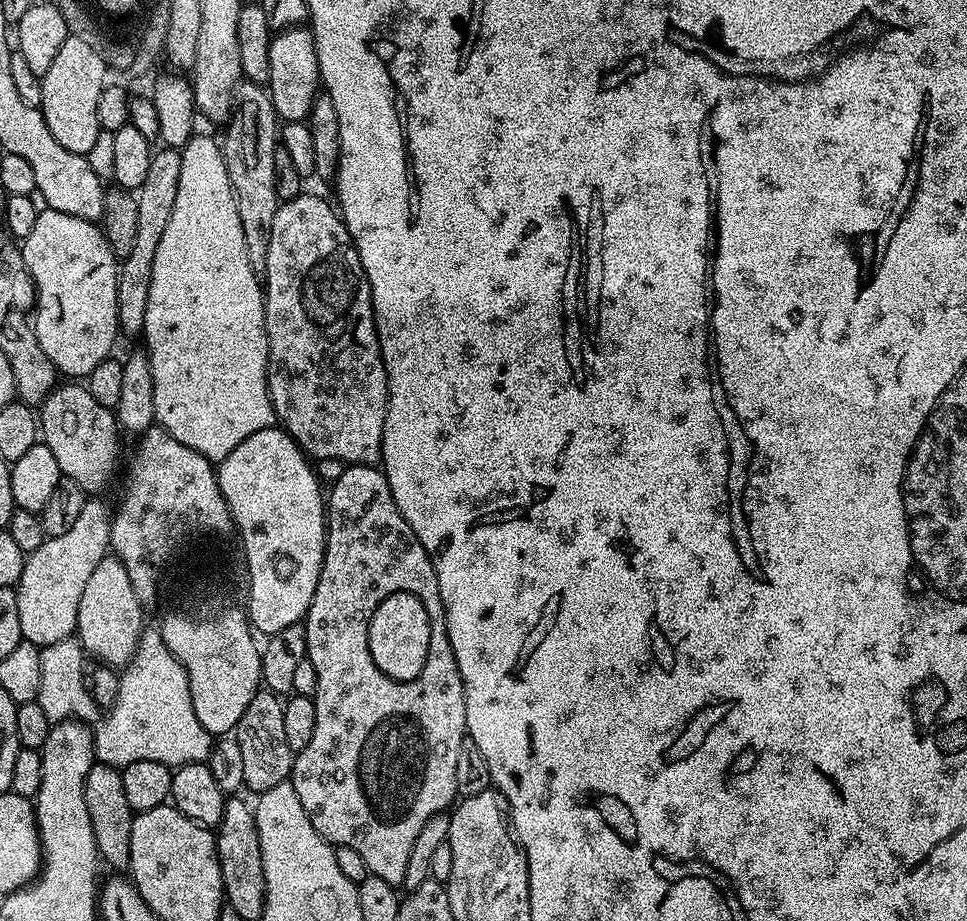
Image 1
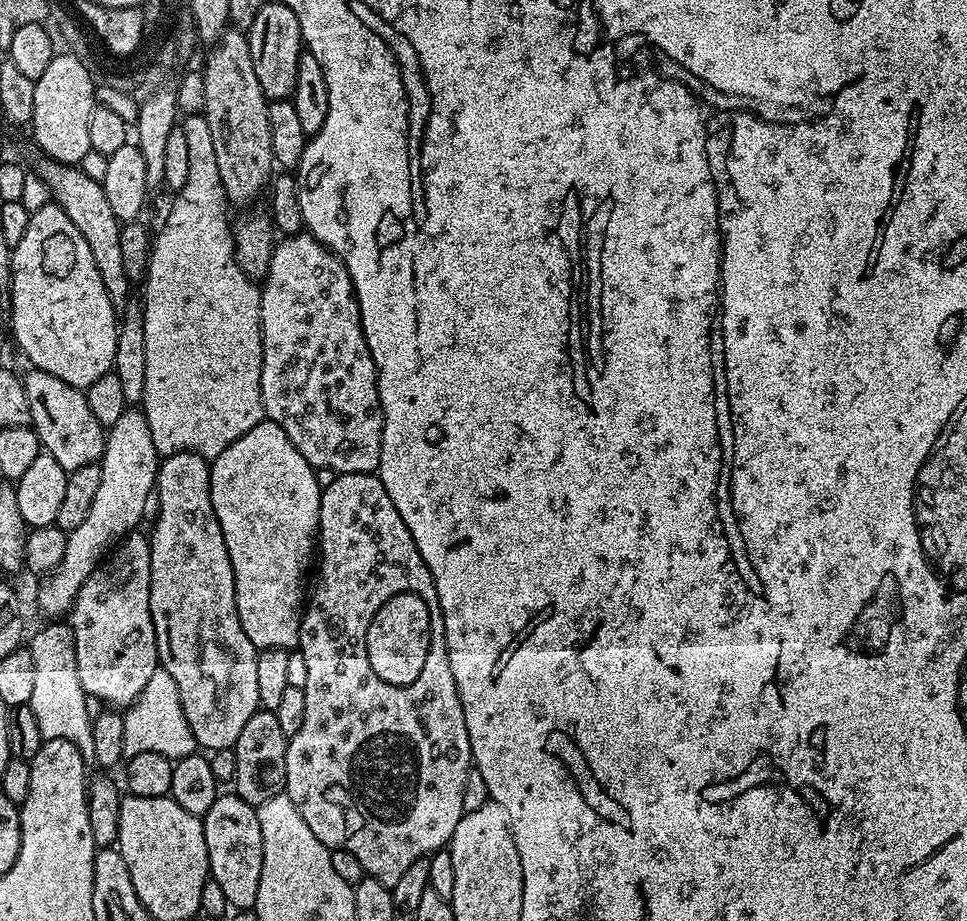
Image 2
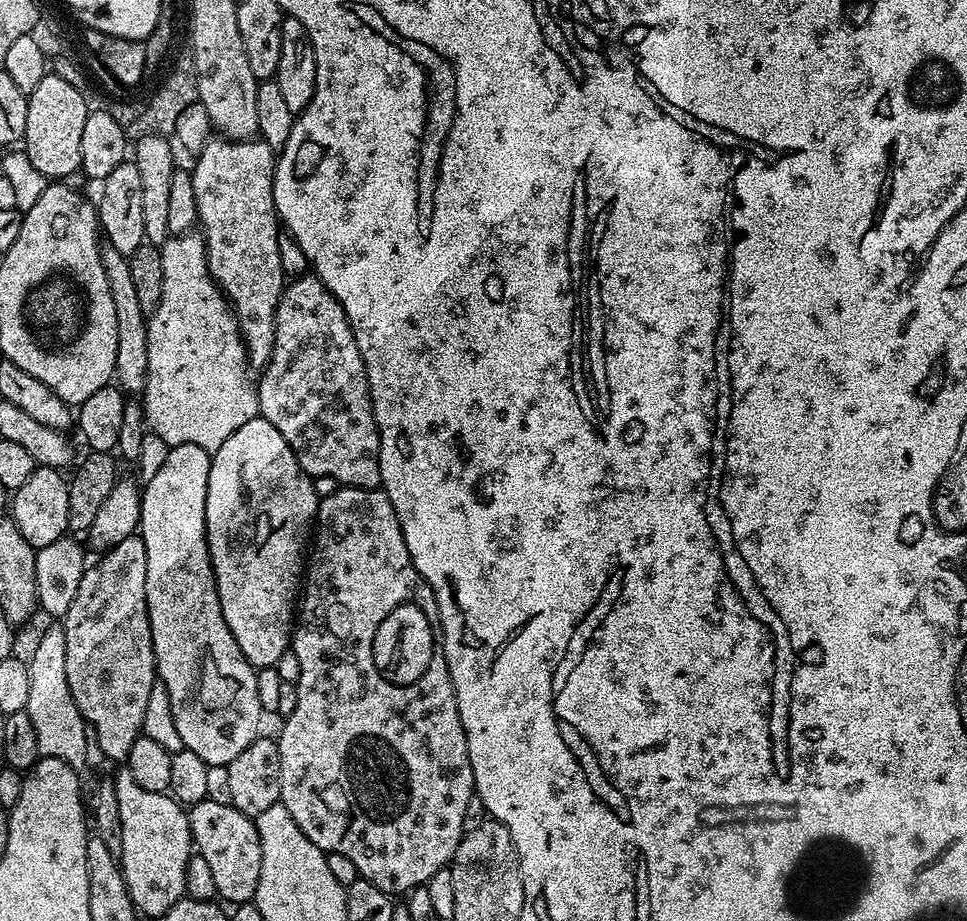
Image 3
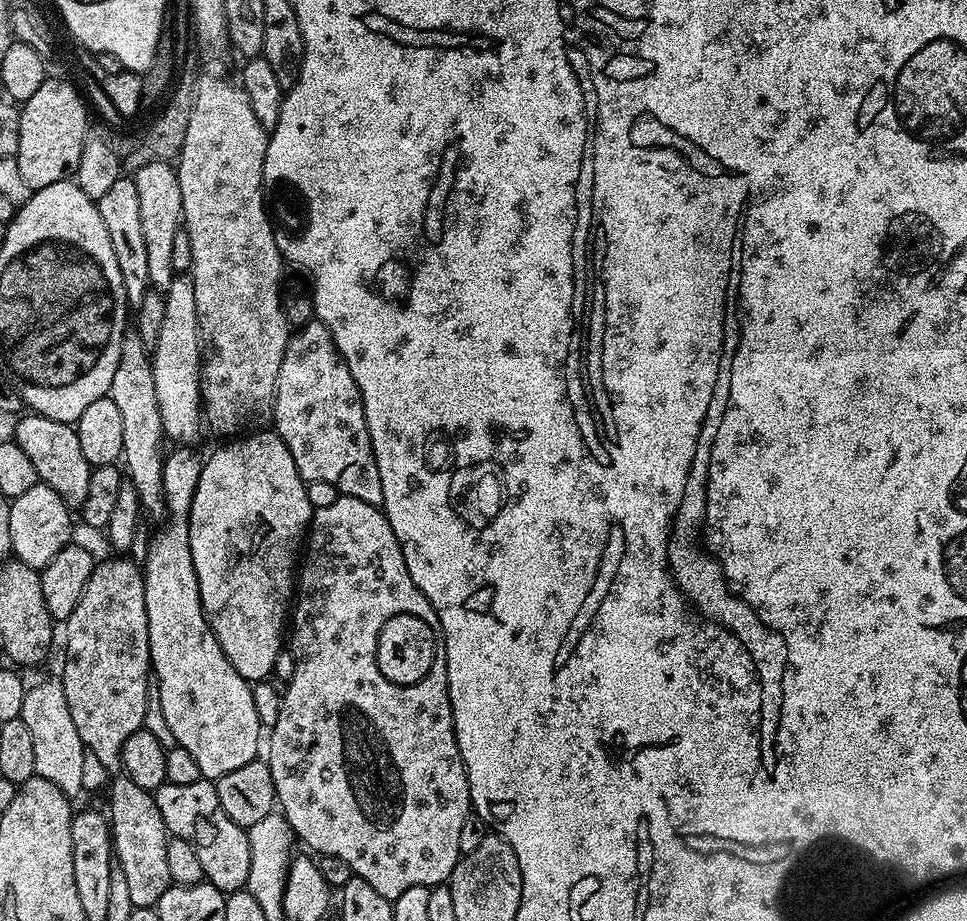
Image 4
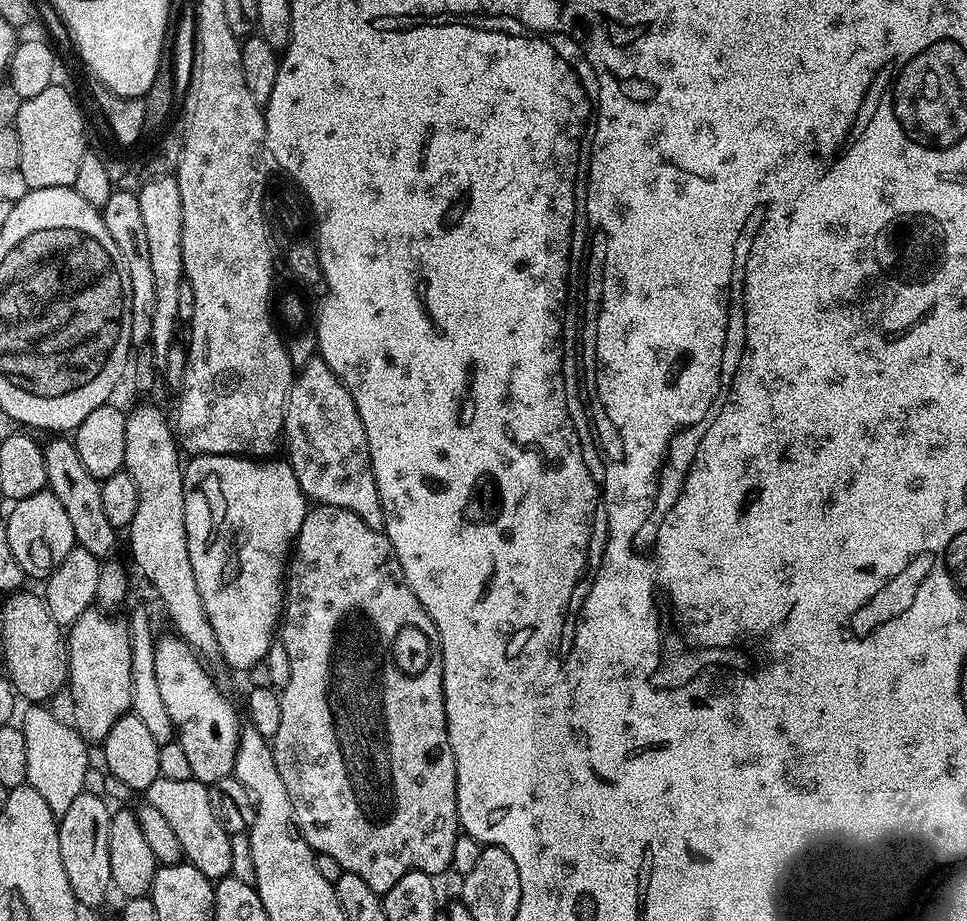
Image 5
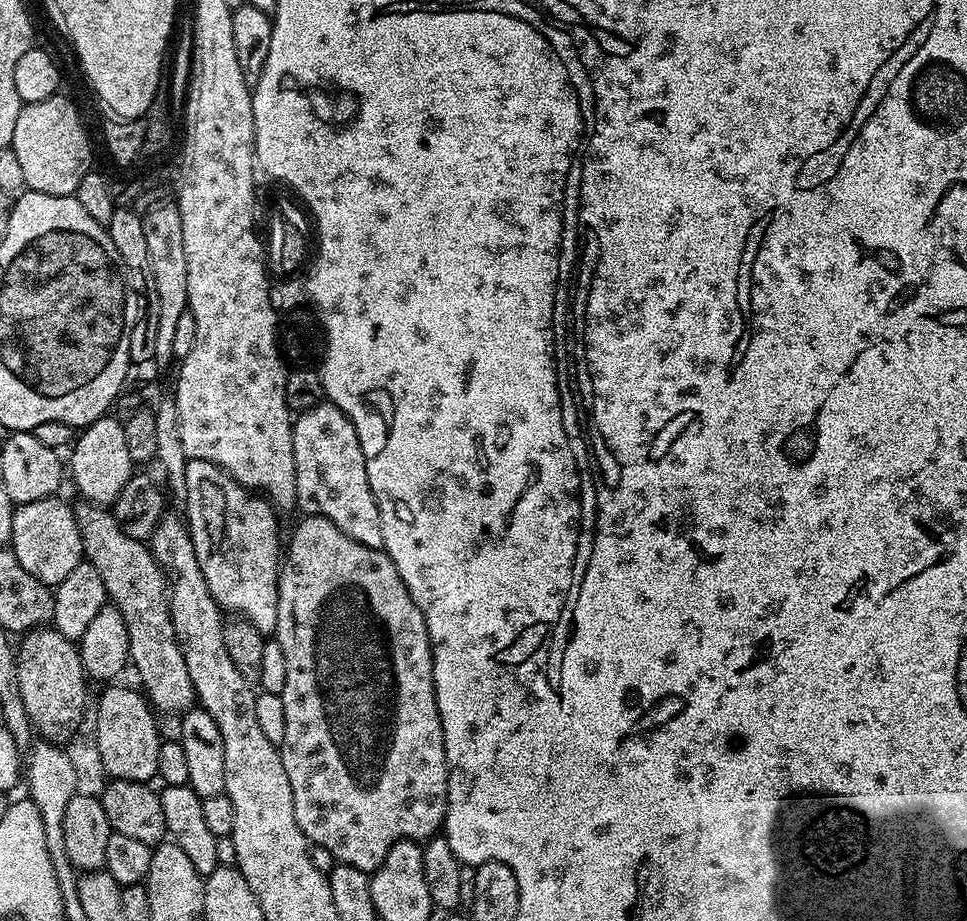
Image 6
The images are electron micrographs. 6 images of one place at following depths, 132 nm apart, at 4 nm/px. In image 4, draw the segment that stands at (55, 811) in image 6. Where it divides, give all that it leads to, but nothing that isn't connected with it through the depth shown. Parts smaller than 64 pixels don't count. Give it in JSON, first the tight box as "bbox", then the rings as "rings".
{"bbox":[20,679,86,798],"rings":[[[63,679],[44,680],[33,688],[31,685],[24,693],[20,720],[26,722],[26,727],[30,729],[30,738],[34,742],[36,775],[54,782],[70,798],[76,798],[84,788],[86,749],[82,738],[78,738],[74,718],[70,718]]]}

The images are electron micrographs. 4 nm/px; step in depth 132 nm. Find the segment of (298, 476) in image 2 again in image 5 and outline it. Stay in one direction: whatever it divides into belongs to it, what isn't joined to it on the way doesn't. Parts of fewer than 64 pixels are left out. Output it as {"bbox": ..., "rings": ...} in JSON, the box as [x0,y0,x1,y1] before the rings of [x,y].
{"bbox":[184,456,310,674],"rings":[[[210,456],[206,463],[200,462],[193,472],[190,472],[190,486],[184,490],[184,509],[186,510],[186,542],[190,550],[190,566],[194,566],[194,582],[198,582],[198,594],[202,598],[202,610],[206,610],[206,618],[210,618],[210,626],[214,626],[214,638],[218,638],[220,660],[230,667],[237,668],[241,674],[261,663],[264,655],[270,650],[278,636],[278,625],[282,620],[282,609],[286,595],[286,565],[294,548],[296,535],[310,504],[304,492],[298,486],[298,478],[291,464],[284,458],[249,458],[246,456]]]}

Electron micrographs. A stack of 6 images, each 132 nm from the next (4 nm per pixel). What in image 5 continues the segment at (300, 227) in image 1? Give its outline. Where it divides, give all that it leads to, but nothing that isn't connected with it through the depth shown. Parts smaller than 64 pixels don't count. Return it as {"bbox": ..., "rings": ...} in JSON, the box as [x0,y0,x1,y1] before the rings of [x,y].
{"bbox":[283,358,384,529],"rings":[[[313,358],[307,360],[305,364],[299,365],[298,371],[293,375],[292,385],[288,391],[288,401],[284,407],[284,435],[283,439],[286,441],[286,459],[291,464],[294,474],[298,478],[298,486],[304,492],[305,497],[309,501],[315,502],[317,505],[329,504],[330,506],[338,506],[350,510],[354,514],[358,514],[358,518],[362,518],[362,522],[366,522],[366,526],[371,528],[383,529],[384,527],[384,511],[382,510],[382,502],[378,498],[378,486],[374,478],[374,470],[370,462],[370,450],[366,442],[366,430],[362,426],[362,418],[358,418],[358,406],[354,406],[354,398],[350,394],[350,390],[344,381],[340,380],[335,374],[334,370],[330,370],[330,366],[325,360]]]}

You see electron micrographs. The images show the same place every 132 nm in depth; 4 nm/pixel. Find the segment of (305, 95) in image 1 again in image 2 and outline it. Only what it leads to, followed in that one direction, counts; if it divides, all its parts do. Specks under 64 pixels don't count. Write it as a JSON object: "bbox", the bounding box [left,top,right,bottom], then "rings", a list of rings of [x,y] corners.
{"bbox":[246,2,304,102],"rings":[[[282,2],[264,3],[262,10],[258,10],[258,18],[254,18],[254,22],[247,28],[246,35],[250,58],[254,58],[254,75],[258,78],[258,86],[262,86],[264,99],[269,102],[289,99],[298,78],[298,58],[304,44],[294,10]]]}

